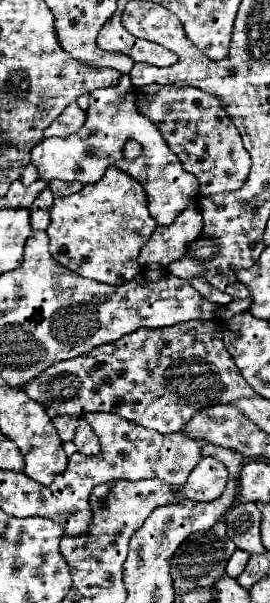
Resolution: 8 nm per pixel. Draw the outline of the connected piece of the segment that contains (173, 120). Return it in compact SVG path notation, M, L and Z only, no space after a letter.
M148 86L138 92L140 112L146 114L160 130L166 144L182 160L186 172L194 174L200 182L200 196L214 196L240 190L250 172L250 154L242 146L238 128L222 108L218 96L198 92L198 88L176 86Z

